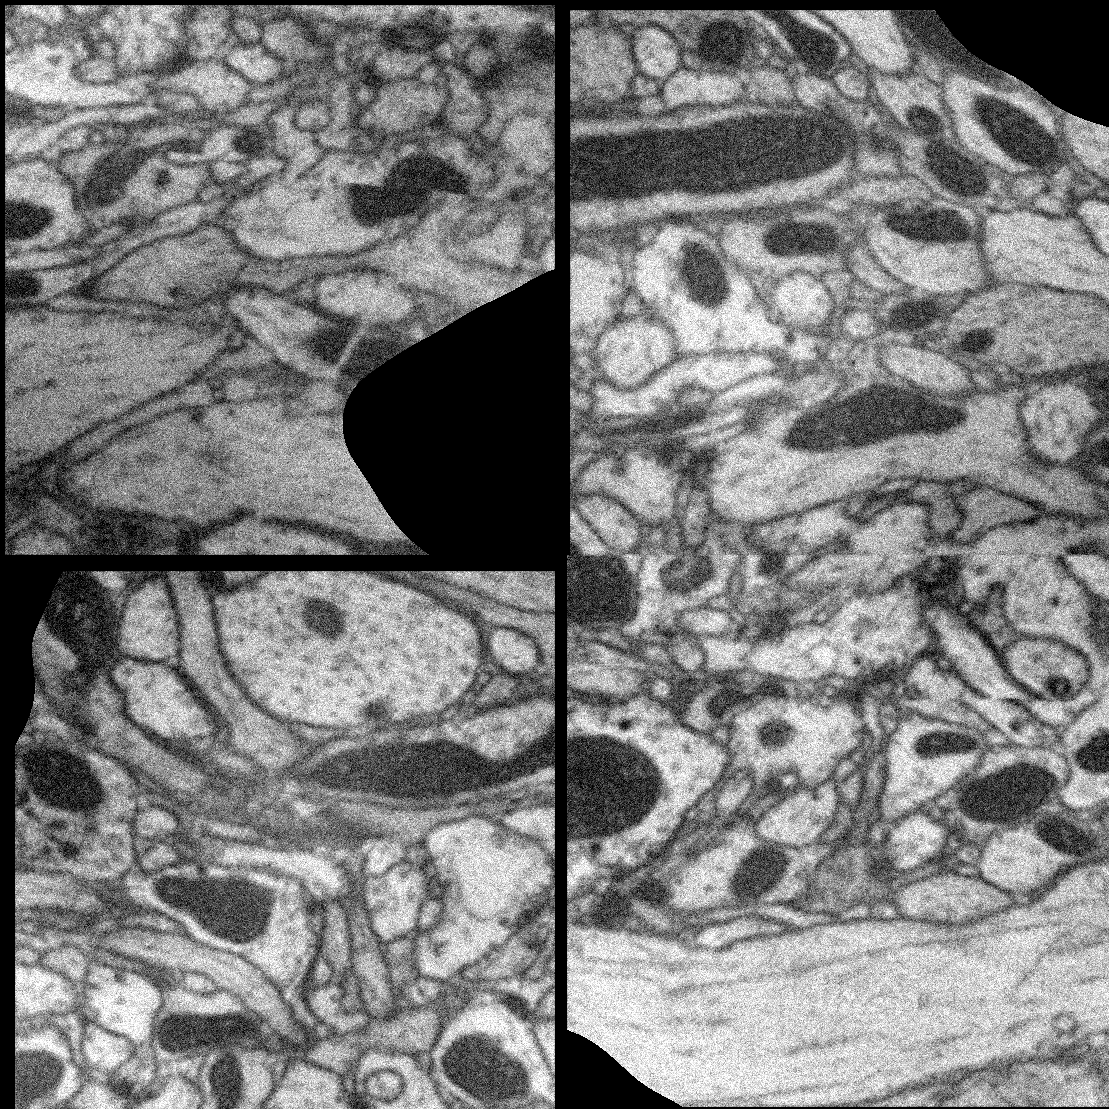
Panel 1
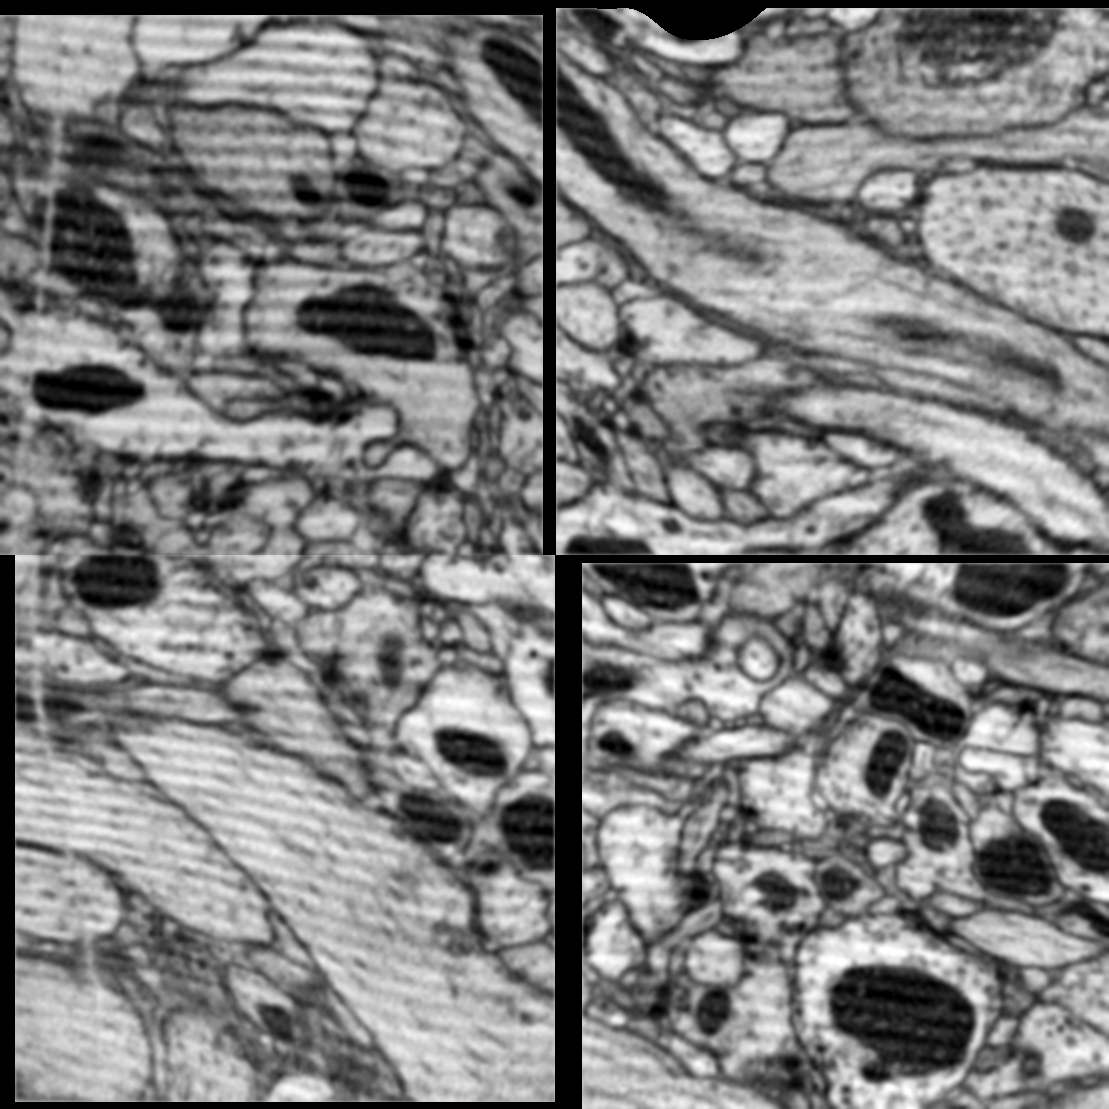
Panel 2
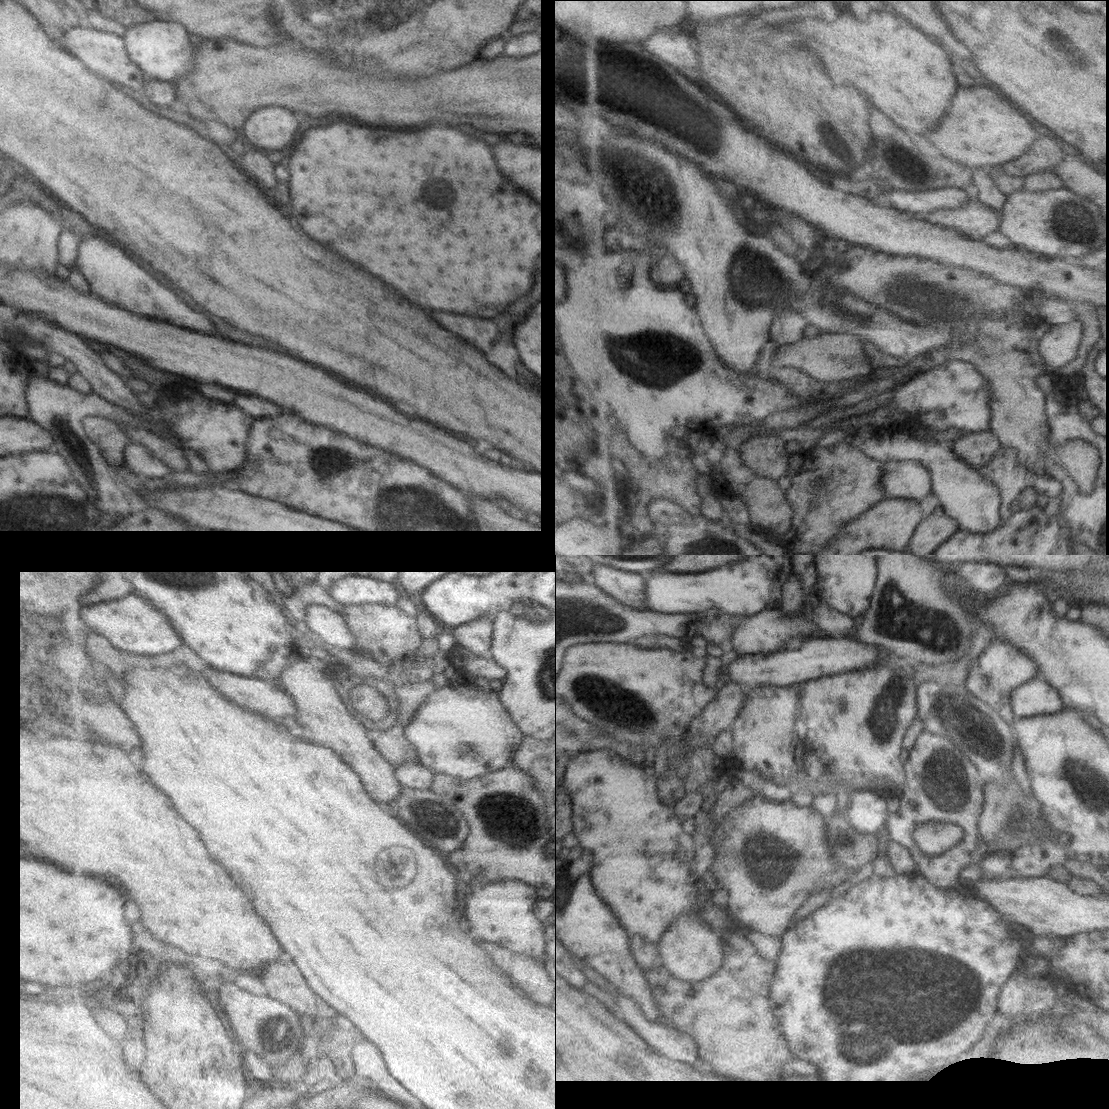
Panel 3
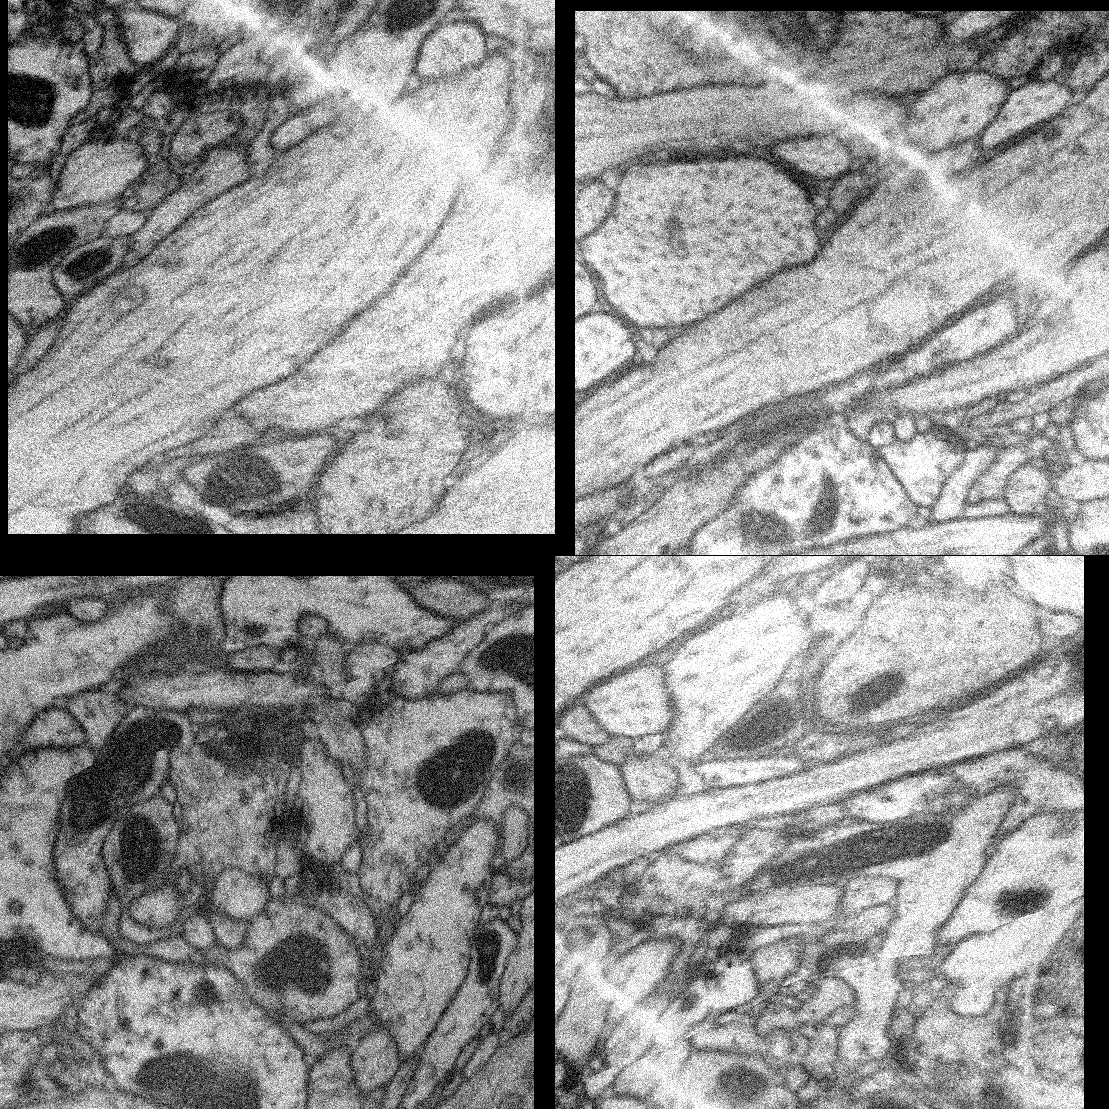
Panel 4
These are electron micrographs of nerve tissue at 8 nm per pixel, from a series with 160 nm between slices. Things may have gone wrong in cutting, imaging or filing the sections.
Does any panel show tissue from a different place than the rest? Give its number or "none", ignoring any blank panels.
none

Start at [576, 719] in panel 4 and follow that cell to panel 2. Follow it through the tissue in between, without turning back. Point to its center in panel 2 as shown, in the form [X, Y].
[463, 171]

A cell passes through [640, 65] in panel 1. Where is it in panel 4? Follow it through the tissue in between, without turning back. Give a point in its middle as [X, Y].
[959, 104]

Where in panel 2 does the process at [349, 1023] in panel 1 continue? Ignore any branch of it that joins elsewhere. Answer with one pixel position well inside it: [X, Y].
[548, 675]

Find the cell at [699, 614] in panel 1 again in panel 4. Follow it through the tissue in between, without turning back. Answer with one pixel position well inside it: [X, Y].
[237, 896]

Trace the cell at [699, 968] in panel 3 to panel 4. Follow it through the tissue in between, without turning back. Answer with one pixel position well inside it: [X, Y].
[374, 1061]

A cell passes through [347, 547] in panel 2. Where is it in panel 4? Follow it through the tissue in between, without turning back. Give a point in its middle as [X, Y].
[752, 1104]

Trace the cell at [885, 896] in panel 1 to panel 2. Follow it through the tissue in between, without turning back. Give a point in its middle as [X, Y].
[651, 990]

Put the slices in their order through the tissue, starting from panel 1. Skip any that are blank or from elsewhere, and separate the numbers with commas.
1, 2, 3, 4

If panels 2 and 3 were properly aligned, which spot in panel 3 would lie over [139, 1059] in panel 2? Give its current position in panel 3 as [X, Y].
[119, 1104]

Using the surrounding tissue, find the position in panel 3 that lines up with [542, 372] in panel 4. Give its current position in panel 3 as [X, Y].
[62, 946]

